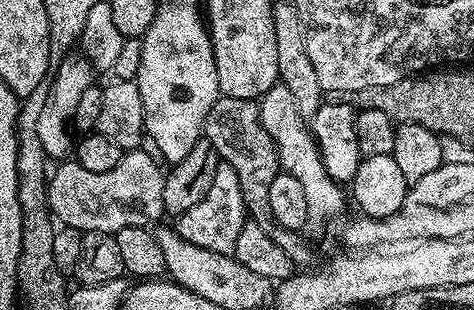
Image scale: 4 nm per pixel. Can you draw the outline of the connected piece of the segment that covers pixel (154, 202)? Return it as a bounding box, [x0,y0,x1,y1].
[47,147,165,234]

